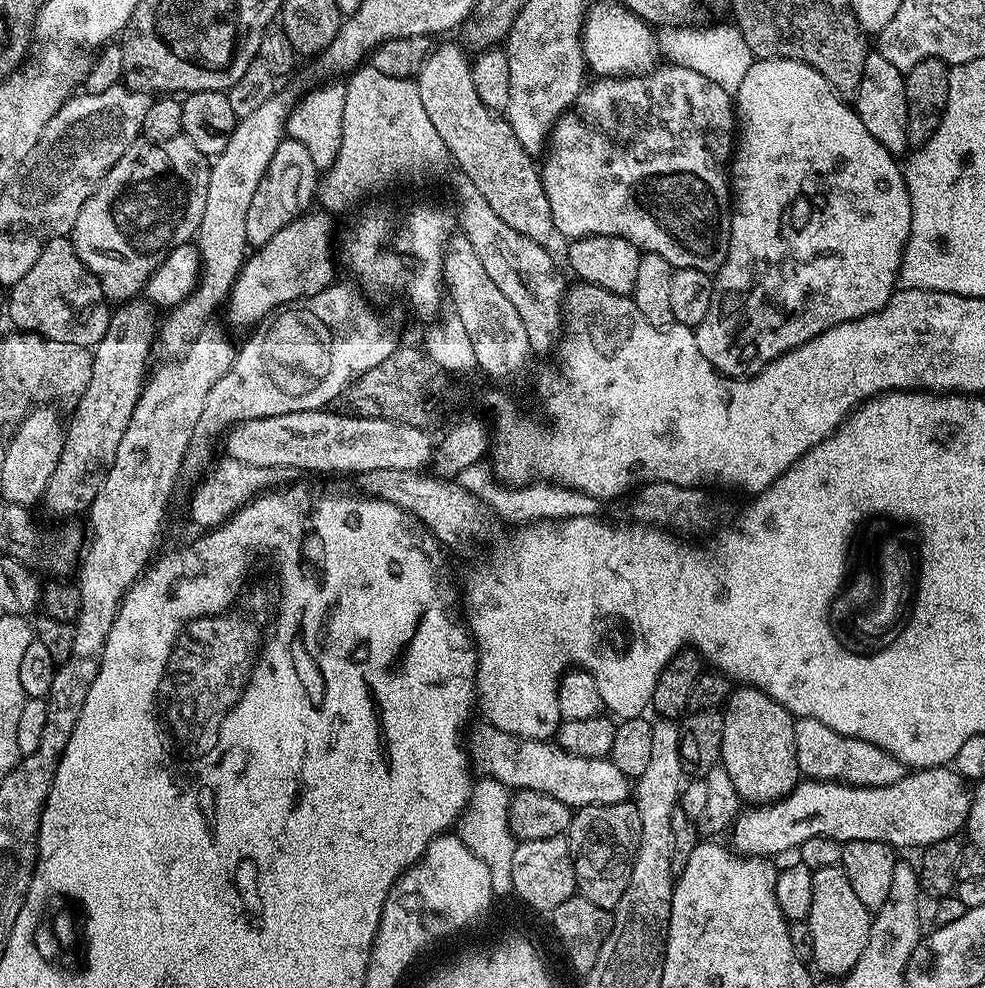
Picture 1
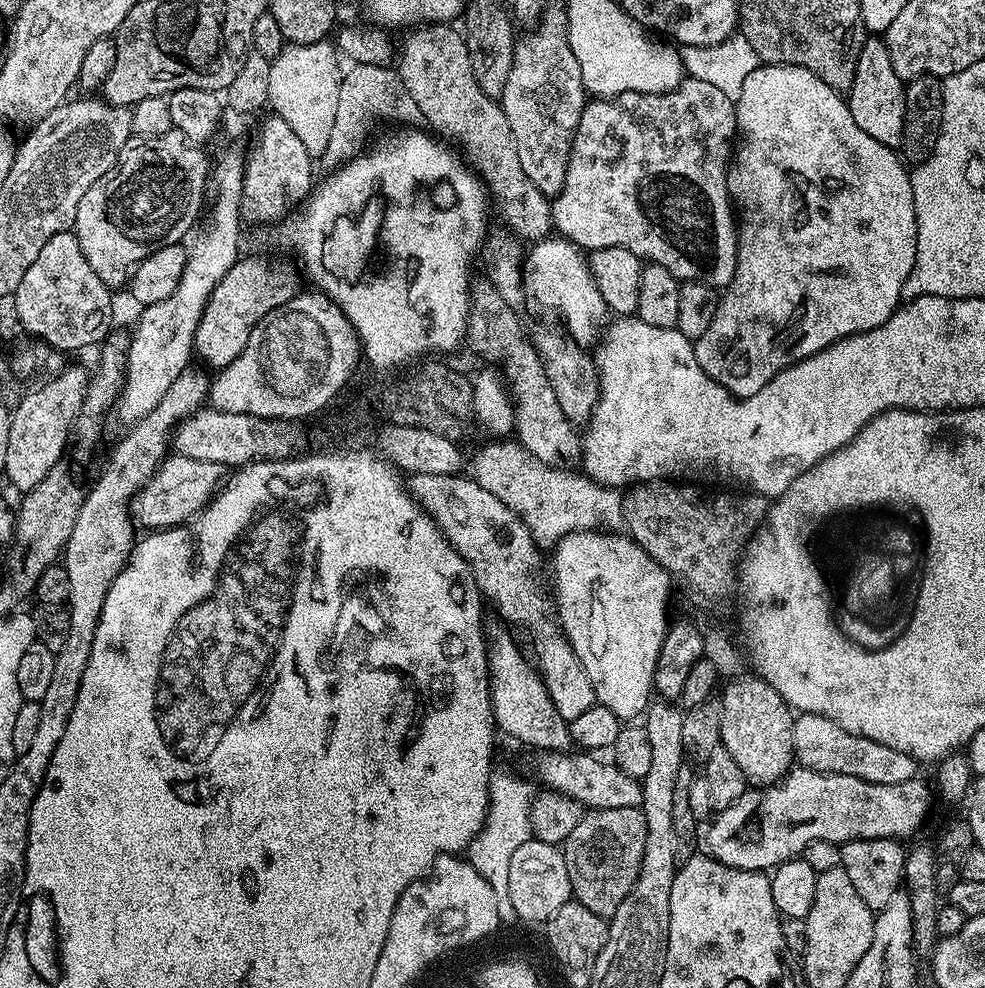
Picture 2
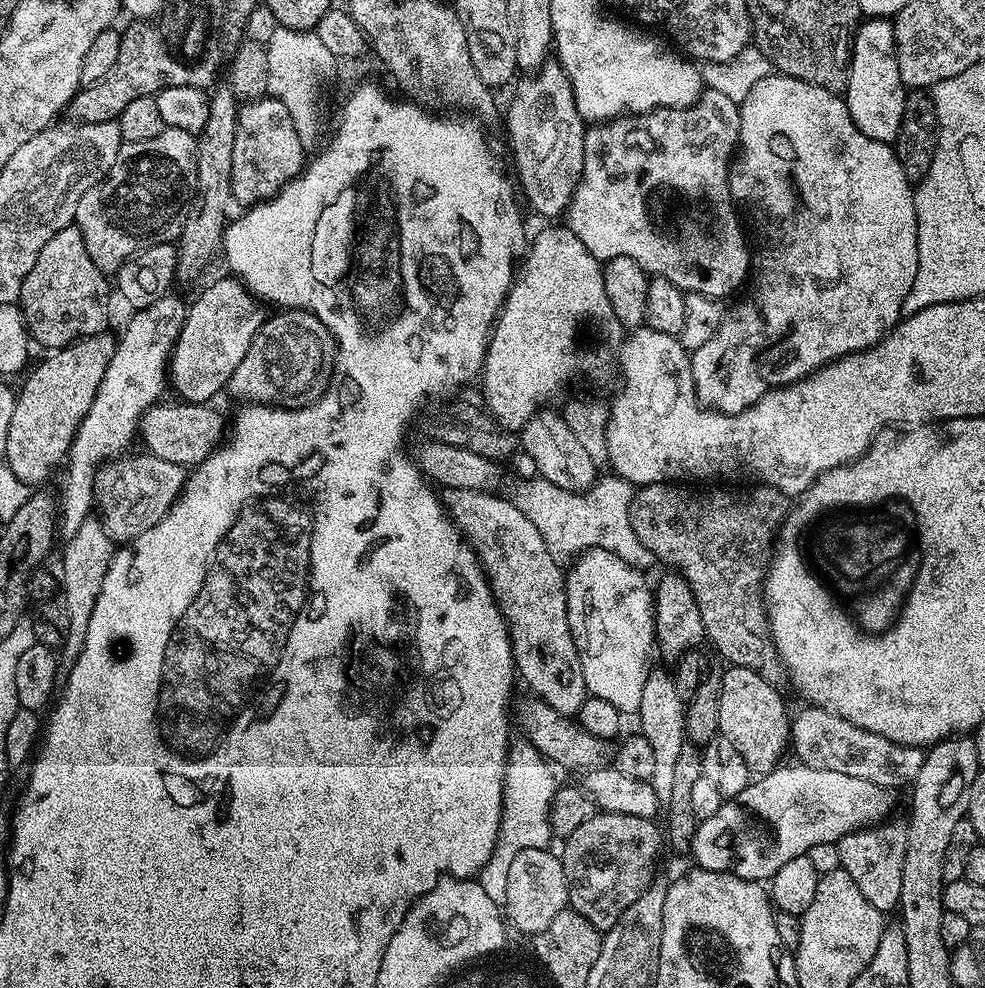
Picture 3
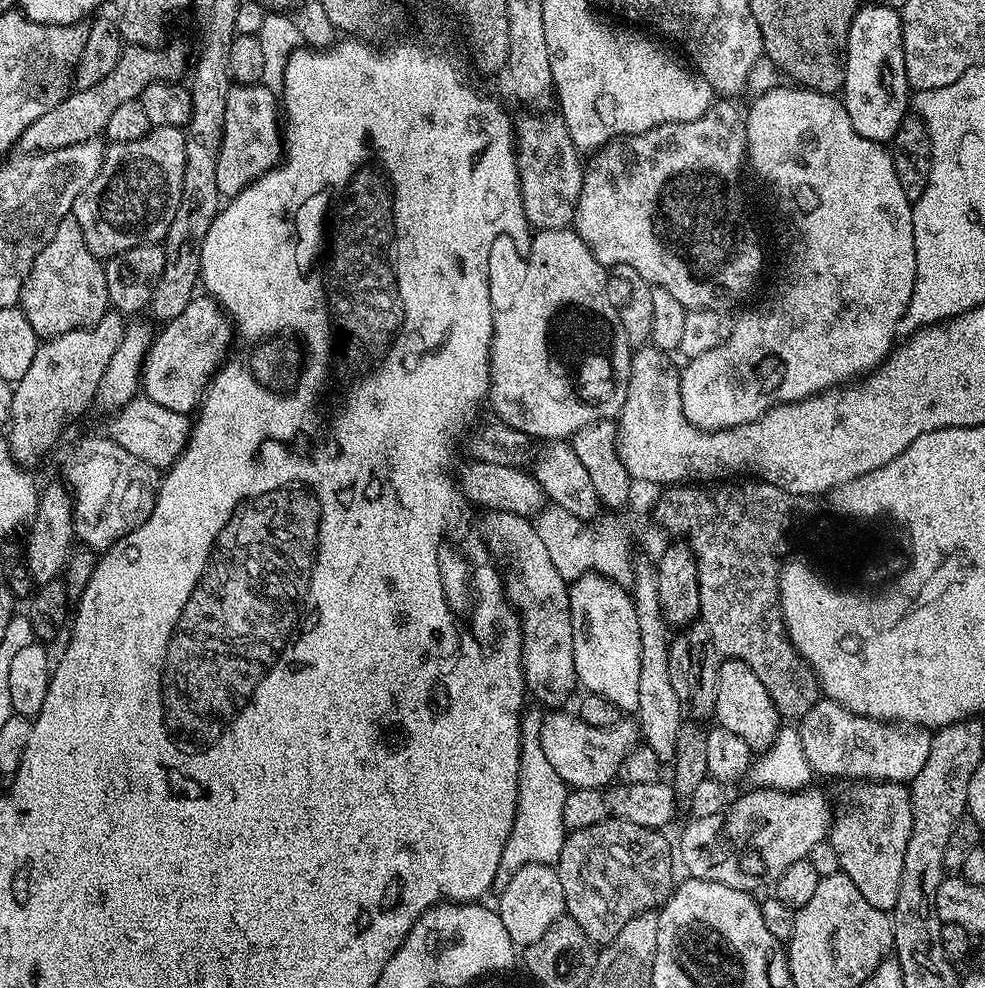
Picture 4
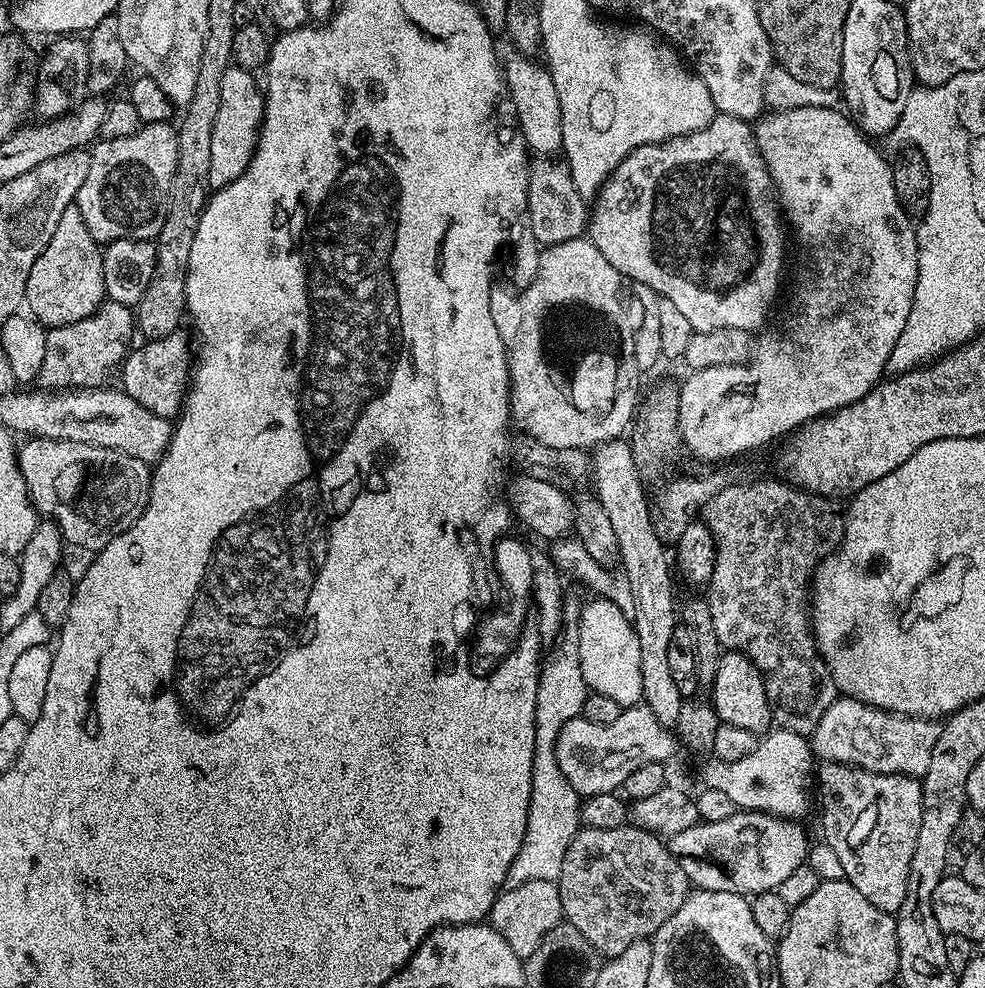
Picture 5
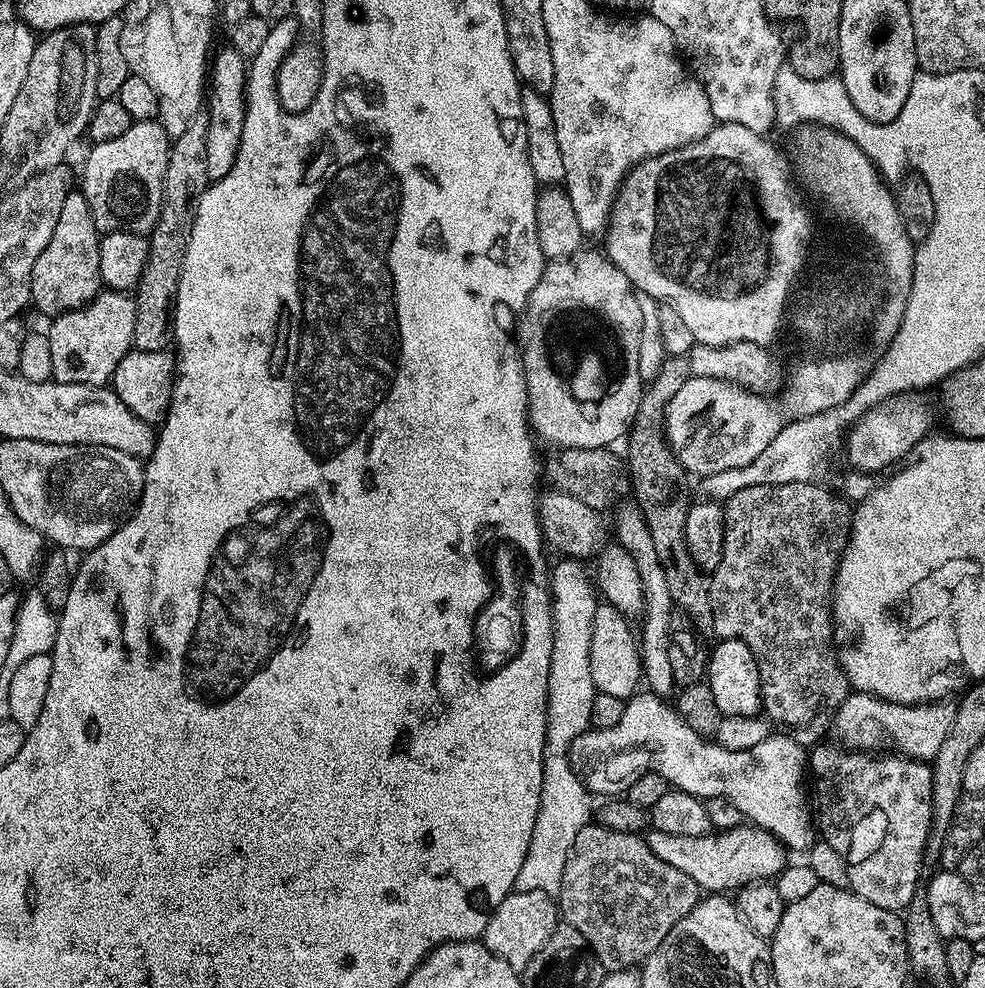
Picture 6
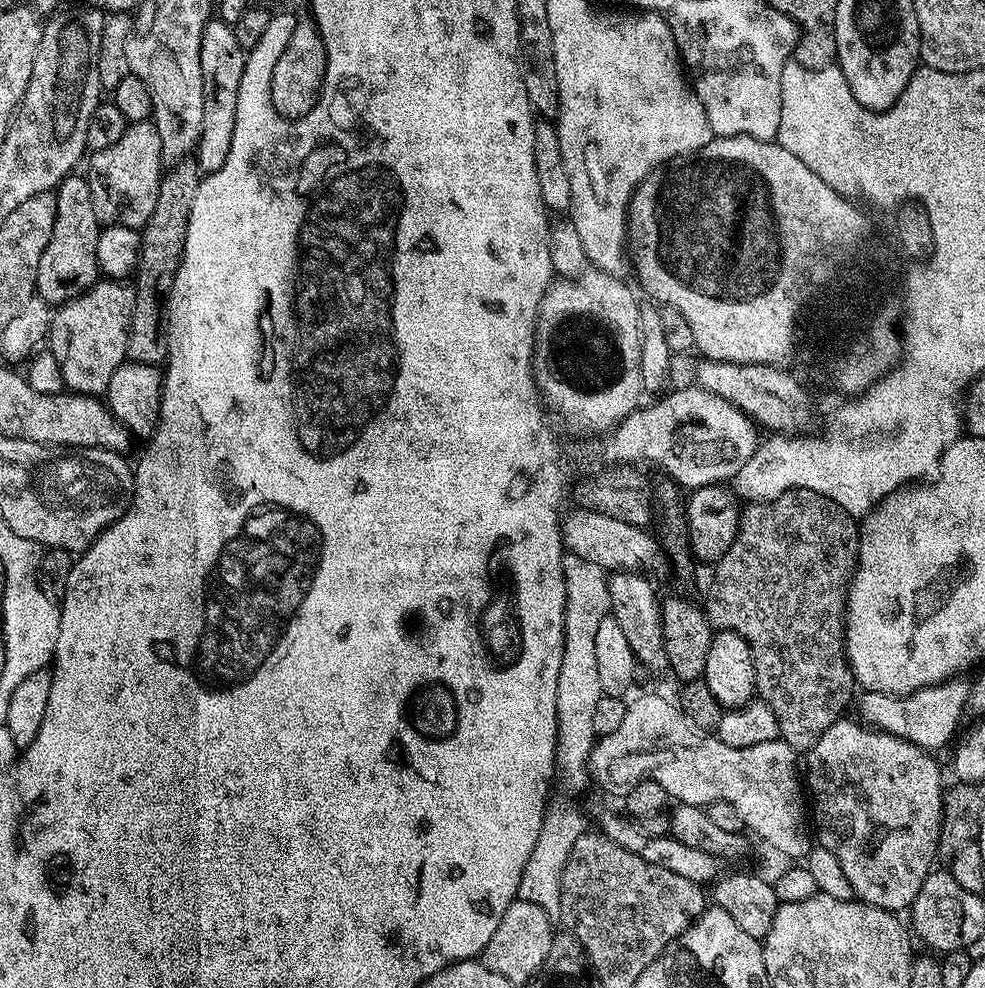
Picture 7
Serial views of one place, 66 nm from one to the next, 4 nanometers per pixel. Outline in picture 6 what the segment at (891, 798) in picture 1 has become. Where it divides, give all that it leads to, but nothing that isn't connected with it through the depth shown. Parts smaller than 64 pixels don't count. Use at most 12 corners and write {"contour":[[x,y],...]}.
{"contour":[[755,826],[683,838],[650,850],[708,894],[771,881],[784,845]]}

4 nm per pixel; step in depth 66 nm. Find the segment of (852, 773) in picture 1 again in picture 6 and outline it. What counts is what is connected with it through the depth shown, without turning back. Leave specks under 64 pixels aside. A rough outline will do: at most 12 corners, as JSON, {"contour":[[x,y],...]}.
{"contour":[[853,691],[832,720],[843,747],[930,762],[956,704]]}

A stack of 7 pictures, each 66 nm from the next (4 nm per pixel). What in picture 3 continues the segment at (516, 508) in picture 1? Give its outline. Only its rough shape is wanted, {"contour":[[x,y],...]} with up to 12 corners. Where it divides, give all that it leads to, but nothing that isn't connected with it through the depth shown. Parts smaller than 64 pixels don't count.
{"contour":[[604,475],[583,493],[539,476],[514,503],[562,566],[592,548],[655,566],[630,522],[636,486]]}

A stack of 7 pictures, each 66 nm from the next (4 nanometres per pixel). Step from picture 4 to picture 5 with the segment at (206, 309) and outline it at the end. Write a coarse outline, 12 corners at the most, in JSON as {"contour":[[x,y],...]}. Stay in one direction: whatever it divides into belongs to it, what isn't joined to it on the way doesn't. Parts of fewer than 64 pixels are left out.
{"contour":[[184,330],[133,347],[119,369],[138,406],[176,418],[194,367]]}

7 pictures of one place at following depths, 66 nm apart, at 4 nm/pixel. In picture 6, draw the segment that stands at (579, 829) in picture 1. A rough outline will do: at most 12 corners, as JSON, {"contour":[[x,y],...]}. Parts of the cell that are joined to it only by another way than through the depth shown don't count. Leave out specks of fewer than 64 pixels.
{"contour":[[578,830],[558,912],[601,969],[643,965],[694,910],[647,839]]}

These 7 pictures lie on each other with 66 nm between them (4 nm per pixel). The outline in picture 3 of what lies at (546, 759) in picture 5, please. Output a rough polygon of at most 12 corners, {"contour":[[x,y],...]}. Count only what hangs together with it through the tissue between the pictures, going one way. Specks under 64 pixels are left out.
{"contour":[[527,738],[504,764],[502,822],[478,873],[503,906],[510,865],[553,843],[557,769]]}

